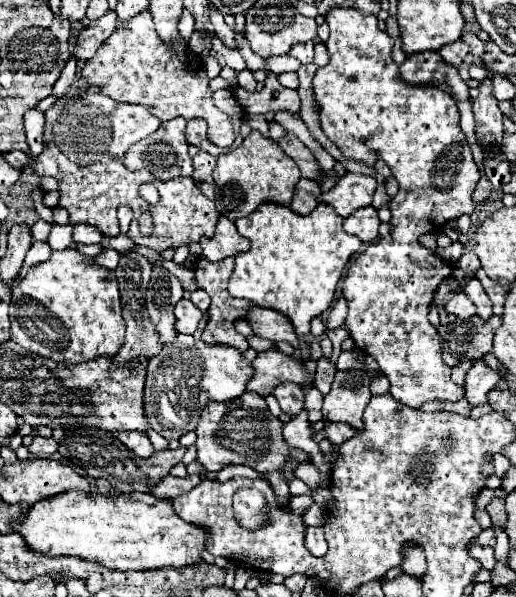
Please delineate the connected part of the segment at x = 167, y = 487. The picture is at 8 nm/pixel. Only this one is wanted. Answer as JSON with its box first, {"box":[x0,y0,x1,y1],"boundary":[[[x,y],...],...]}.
{"box":[150,475,200,499],"boundary":[[[168,475],[168,477],[164,477],[164,481],[154,485],[150,489],[150,493],[154,497],[158,497],[158,499],[172,499],[172,497],[176,497],[180,493],[186,493],[186,491],[194,489],[198,483],[200,483],[200,475],[188,475],[184,479],[176,479],[176,477]]]}

